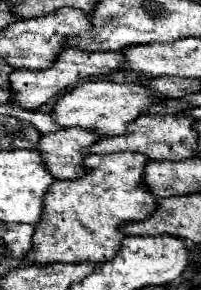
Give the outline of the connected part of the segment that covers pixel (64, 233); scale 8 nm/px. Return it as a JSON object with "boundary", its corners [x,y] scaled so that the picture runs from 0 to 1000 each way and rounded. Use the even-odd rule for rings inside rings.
{"boundary":[[[517,531],[428,538],[408,572],[438,586],[378,621],[279,621],[229,655],[209,752],[179,772],[159,821],[159,862],[129,876],[129,910],[388,910],[468,903],[507,910],[587,869],[617,821],[587,793],[617,766],[677,766],[736,752],[776,724],[776,683],[706,641],[706,586],[726,545],[706,531]]]}

